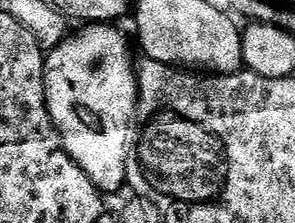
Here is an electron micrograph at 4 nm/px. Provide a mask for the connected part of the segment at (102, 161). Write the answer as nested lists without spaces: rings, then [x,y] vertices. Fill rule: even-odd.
[[[88,23],[83,26],[81,33],[73,32],[64,38],[62,44],[58,48],[51,50],[47,54],[44,63],[44,94],[48,100],[48,110],[52,116],[52,122],[56,124],[56,129],[60,133],[60,141],[64,145],[64,149],[74,159],[74,163],[78,163],[78,167],[82,167],[82,171],[86,171],[86,175],[90,175],[90,179],[96,184],[101,194],[116,193],[121,188],[125,188],[128,176],[126,175],[126,163],[128,162],[128,154],[130,152],[130,137],[128,141],[128,124],[133,124],[136,115],[136,99],[138,90],[136,87],[136,71],[134,68],[134,57],[128,54],[128,41],[122,34],[108,23]]]

